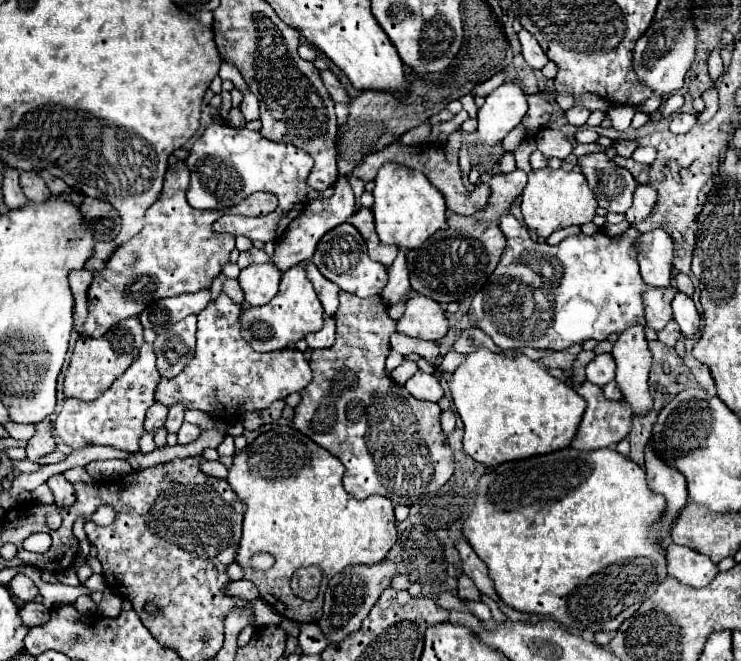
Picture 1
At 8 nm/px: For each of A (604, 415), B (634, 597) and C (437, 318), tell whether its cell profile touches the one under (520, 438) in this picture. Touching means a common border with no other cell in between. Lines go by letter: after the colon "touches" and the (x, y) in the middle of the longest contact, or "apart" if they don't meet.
A: touches (581, 416)
B: touches (529, 456)
C: apart

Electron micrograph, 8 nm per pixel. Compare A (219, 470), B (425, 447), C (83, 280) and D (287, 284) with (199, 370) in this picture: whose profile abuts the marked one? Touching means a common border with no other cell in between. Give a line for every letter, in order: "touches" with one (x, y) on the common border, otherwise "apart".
A: apart
B: touches (311, 373)
C: apart
D: touches (249, 344)

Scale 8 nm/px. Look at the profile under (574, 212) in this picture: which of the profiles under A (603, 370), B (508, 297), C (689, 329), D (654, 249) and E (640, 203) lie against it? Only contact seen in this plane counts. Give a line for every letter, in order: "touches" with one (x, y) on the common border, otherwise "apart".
A: apart
B: touches (530, 231)
C: apart
D: apart
E: apart

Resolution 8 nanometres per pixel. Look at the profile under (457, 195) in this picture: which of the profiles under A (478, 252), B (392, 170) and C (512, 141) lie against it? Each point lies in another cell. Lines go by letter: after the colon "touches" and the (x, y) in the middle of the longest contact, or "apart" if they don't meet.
A: touches (489, 194)
B: touches (427, 179)
C: apart

